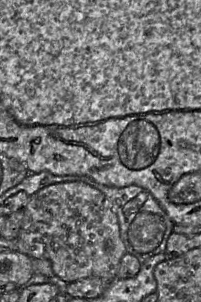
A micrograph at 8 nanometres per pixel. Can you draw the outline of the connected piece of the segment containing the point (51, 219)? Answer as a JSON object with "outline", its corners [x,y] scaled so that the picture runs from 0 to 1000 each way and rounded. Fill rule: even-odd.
{"outline":[[[403,599],[254,609],[144,649],[114,702],[119,719],[85,785],[95,834],[159,858],[244,861],[269,907],[333,937],[448,917],[522,930],[587,921],[582,901],[632,831],[597,781],[587,715],[547,662],[498,629]]]}

